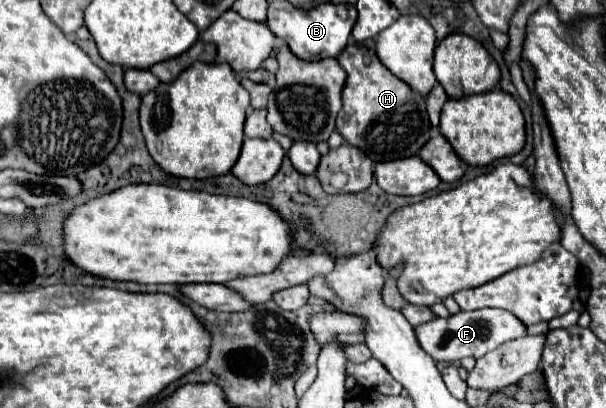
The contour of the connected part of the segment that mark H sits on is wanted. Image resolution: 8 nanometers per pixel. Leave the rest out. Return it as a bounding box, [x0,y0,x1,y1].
[336,44,430,162]

